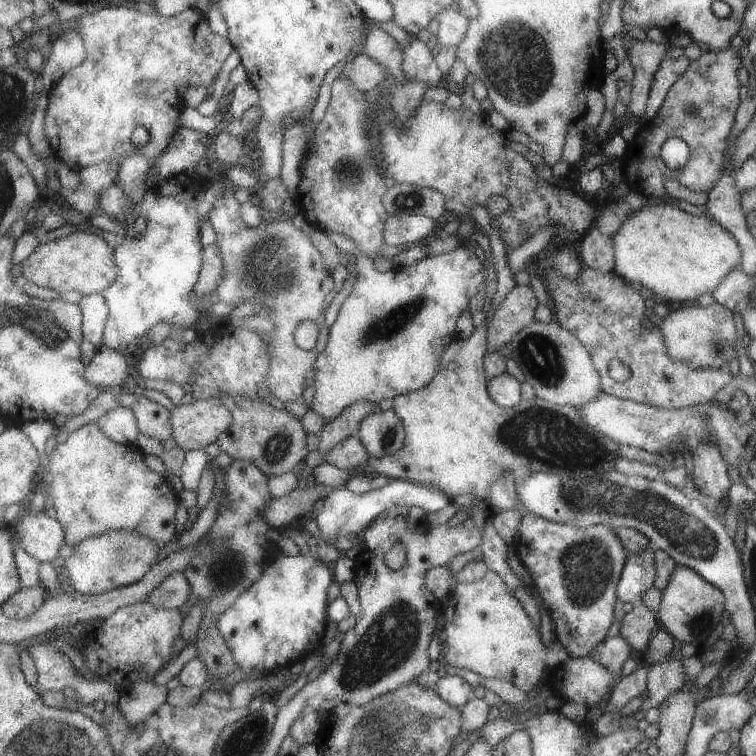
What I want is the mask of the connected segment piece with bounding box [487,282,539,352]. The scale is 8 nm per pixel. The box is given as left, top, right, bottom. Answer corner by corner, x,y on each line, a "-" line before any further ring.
516,284
494,313
487,330
487,352
497,351
511,342
525,326
534,321
538,299
528,285

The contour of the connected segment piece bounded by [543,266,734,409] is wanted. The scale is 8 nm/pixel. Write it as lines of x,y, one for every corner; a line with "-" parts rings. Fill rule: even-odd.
584,266
580,274
572,280
557,275
554,271
546,271
543,279
547,292
554,299
556,322
562,328
573,332
573,335
589,350
592,362
601,376
601,390
606,394
658,408
679,409
713,401
715,394
732,382
734,376
727,367
693,369
687,364
672,360
663,347
664,341
659,326
653,324
652,330
642,328
642,320
649,314
645,299
642,298
639,291
632,288
627,280
614,272
607,273
-
614,358
618,358
630,368
630,376
624,382
617,382
608,375
608,366

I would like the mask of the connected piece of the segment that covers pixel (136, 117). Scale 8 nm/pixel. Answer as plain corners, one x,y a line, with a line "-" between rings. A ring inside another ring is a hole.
198,7
173,17
144,14
130,8
106,8
96,14
83,16
74,25
85,36
89,55
79,67
68,72
51,92
45,131
56,149
57,158
75,170
106,161
120,161
123,164
129,156
138,153
147,154
155,166
155,162
170,146
173,135
180,128
177,120
186,107
183,90
202,85
212,88
220,70
224,68
224,62
236,50
229,36
212,32
208,17
-
206,45
212,47
209,55
204,52
-
142,80
148,80
152,84
146,96
140,94
136,88
-
140,126
146,127
151,136
142,148
132,143
132,136

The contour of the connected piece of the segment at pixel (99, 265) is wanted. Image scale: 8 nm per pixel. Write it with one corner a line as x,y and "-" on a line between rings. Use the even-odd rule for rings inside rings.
76,231
64,238
45,240
24,262
24,274
30,282
60,292
76,290
84,295
102,294
119,278
116,249
92,232

